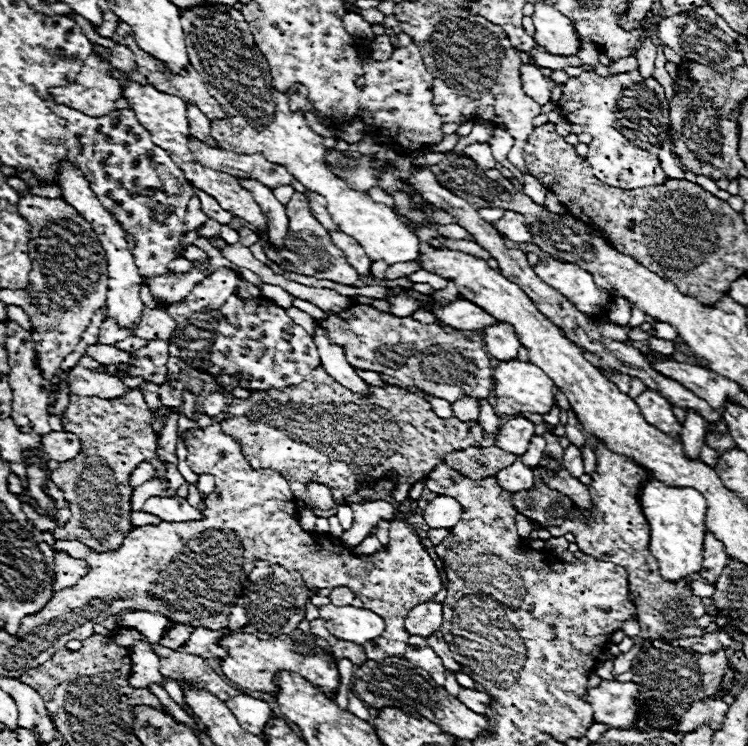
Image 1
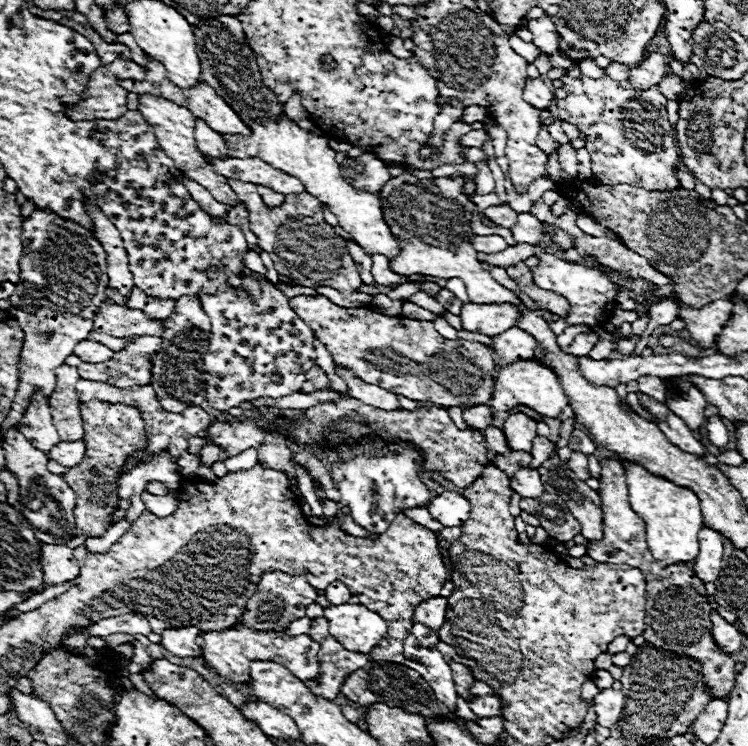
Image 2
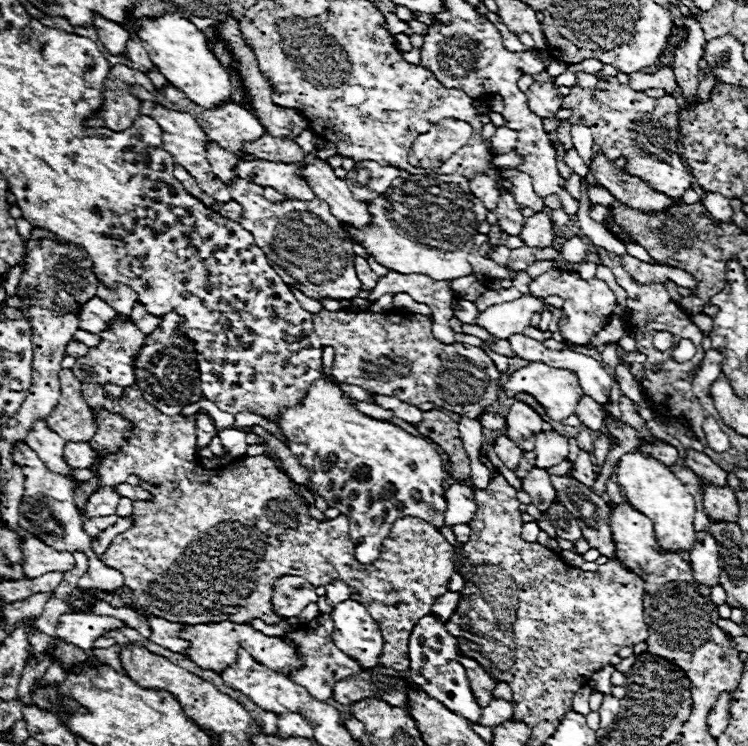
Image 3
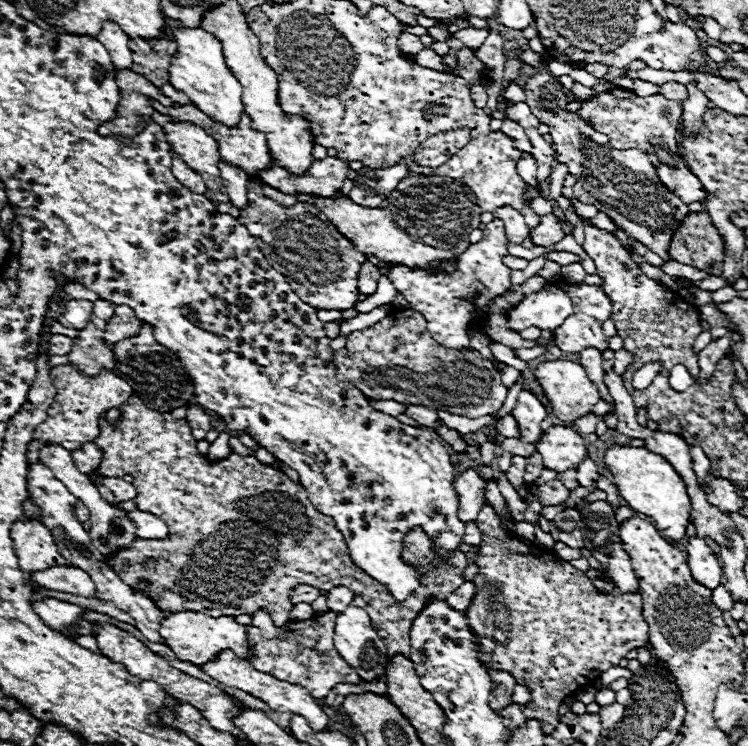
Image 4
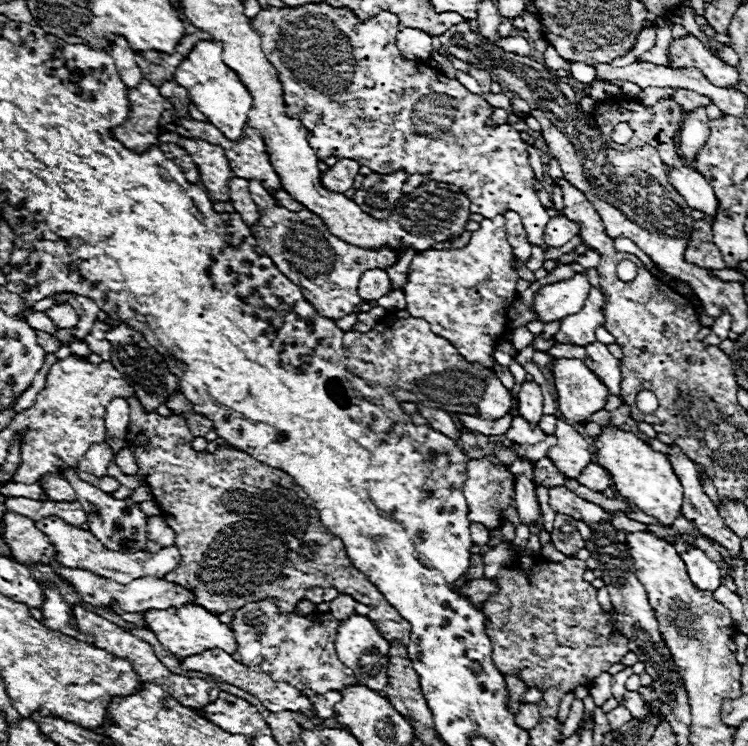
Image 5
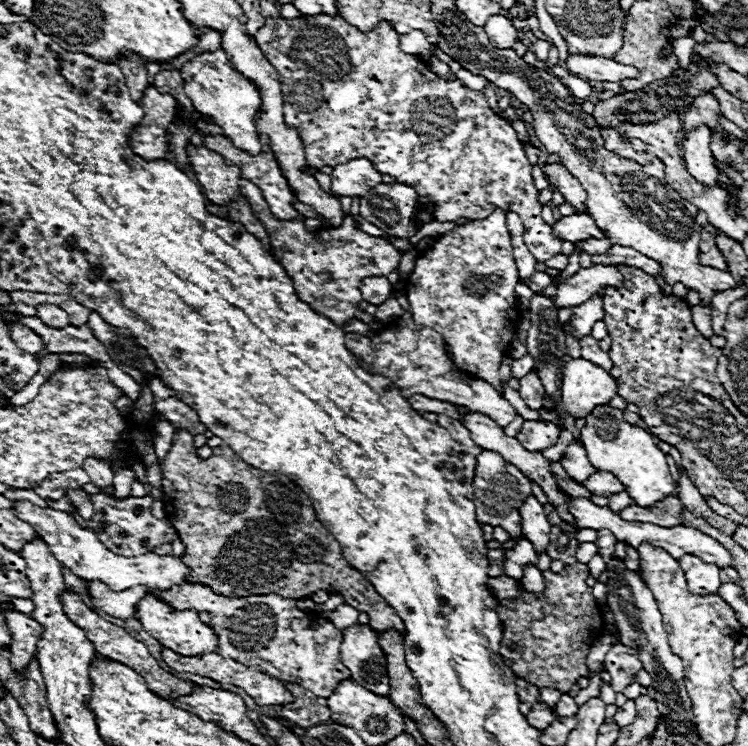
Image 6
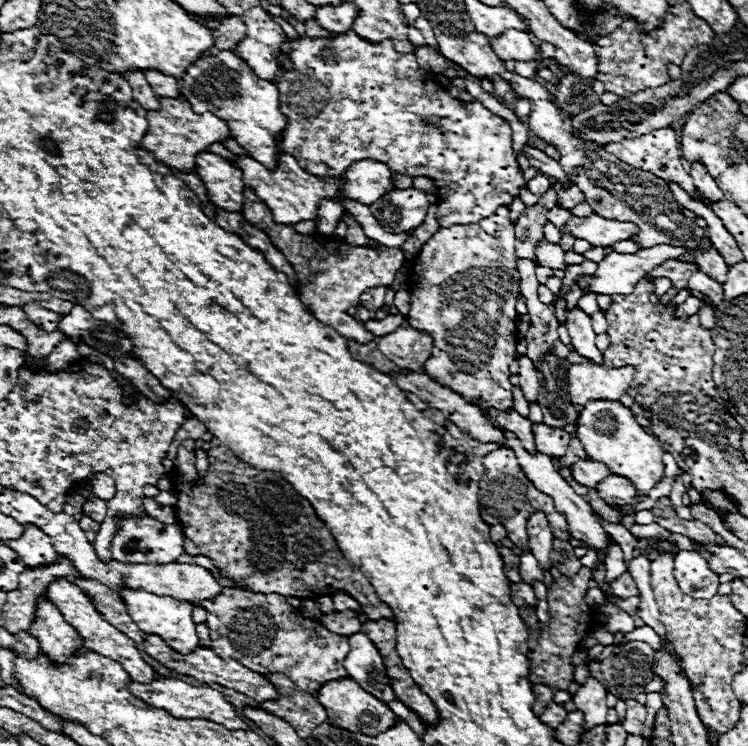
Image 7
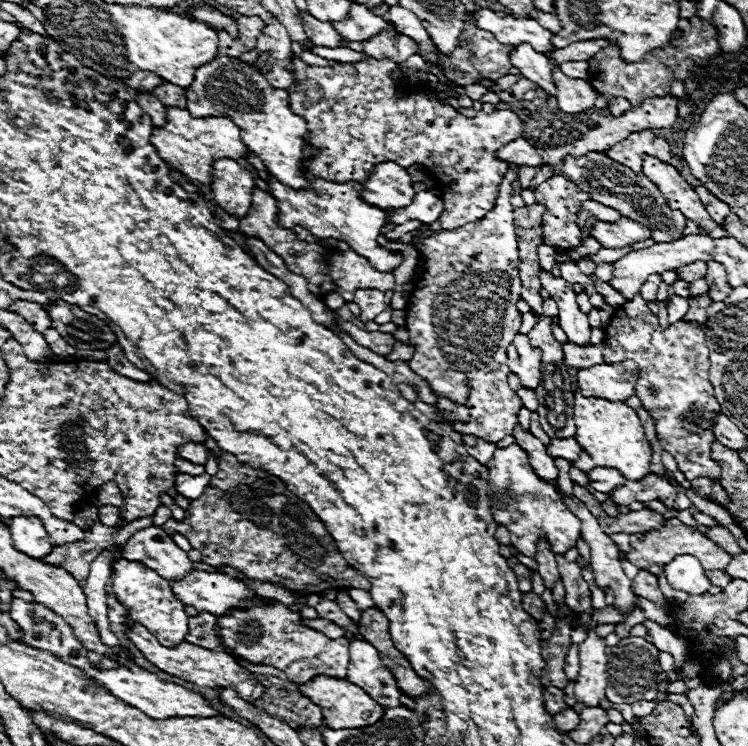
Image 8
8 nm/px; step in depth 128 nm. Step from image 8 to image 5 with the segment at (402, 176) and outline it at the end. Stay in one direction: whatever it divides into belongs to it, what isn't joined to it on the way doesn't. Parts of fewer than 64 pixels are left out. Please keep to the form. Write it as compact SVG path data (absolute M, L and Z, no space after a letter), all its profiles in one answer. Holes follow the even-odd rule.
M338 160L334 166L330 166L326 172L322 172L320 182L324 184L326 190L330 190L330 192L342 192L344 194L348 188L352 188L358 170L360 170L358 162Z

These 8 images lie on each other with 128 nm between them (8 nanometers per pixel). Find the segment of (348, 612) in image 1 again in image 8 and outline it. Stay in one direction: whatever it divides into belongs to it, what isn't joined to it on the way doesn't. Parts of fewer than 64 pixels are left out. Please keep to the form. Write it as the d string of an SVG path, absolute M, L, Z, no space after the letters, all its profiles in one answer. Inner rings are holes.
M356 638L350 642L350 664L346 680L360 686L380 706L386 708L400 706L402 692L396 686L392 672L382 664L378 650L364 638Z

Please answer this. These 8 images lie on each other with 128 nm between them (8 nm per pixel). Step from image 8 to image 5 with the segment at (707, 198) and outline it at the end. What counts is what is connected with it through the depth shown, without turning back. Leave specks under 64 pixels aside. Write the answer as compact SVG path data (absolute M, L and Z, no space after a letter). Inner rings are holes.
M696 108L688 112L680 128L680 150L690 164L694 162L696 152L704 146L708 136L710 136L710 128L708 128L706 108Z

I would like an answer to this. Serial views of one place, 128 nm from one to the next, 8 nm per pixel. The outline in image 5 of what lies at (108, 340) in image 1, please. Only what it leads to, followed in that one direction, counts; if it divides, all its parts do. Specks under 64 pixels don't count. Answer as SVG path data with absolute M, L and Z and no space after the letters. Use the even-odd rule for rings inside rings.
M70 304L64 306L54 306L46 312L46 316L58 326L58 328L76 328L78 324L78 314Z

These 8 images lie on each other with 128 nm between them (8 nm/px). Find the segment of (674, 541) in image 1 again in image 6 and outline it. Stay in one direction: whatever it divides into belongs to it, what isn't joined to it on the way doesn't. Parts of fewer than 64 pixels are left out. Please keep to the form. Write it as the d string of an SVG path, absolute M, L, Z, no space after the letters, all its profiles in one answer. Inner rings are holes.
M598 406L586 416L586 426L580 430L580 442L588 452L590 464L598 470L612 472L626 486L626 492L638 506L654 506L666 496L676 496L676 484L670 476L666 454L654 444L652 434L622 418L624 412L610 406Z

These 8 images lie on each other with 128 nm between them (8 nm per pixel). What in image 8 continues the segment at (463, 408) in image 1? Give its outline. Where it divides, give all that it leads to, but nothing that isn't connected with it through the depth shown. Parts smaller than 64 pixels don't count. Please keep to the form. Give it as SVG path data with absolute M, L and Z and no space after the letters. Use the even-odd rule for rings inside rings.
M552 438L550 444L546 446L546 452L552 458L564 458L564 460L572 462L572 460L578 458L582 448L576 442L576 438Z

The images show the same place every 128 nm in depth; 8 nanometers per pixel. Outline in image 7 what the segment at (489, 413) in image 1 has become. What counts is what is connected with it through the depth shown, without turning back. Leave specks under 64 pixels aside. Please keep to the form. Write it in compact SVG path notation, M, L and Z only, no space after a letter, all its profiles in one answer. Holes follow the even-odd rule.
M534 512L530 518L528 518L528 546L530 546L530 552L534 554L534 558L540 562L542 568L550 570L552 568L552 562L550 562L550 552L552 552L552 528L546 520L546 514L544 512Z

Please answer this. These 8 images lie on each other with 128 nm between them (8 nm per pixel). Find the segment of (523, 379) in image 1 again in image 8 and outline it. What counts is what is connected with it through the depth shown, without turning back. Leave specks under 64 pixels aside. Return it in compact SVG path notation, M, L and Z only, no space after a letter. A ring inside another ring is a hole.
M624 360L618 364L596 364L576 372L578 390L584 396L614 402L624 402L628 396L632 396L638 378L638 368L632 360Z

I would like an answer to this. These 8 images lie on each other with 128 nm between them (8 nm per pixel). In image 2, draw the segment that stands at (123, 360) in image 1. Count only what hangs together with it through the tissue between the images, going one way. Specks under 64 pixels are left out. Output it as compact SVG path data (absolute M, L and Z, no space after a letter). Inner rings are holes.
M88 340L88 342L80 342L76 344L74 356L78 356L82 362L106 362L114 356L114 352L106 346L102 346L100 342Z

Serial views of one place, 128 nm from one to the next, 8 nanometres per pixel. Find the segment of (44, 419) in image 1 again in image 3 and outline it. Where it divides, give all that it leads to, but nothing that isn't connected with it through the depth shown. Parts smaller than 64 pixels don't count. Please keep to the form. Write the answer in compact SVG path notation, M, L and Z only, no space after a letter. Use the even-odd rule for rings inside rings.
M40 418L40 422L34 422L32 430L28 430L26 444L36 450L36 454L44 460L50 470L68 476L70 468L64 462L64 440L48 428L46 420Z

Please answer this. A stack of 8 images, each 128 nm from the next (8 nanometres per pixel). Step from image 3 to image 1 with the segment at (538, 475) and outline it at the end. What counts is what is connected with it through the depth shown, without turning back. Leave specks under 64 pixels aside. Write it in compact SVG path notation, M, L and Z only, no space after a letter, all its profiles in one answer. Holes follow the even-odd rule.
M518 458L512 466L506 466L504 470L498 470L496 480L500 482L500 486L504 486L504 490L516 492L516 490L528 490L534 484L534 474Z

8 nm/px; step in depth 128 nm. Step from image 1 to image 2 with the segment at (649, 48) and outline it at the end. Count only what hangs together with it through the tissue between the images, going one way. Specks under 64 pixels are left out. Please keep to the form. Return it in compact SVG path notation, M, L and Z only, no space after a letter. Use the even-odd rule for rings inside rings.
M650 52L644 62L640 62L640 66L632 68L629 81L632 88L636 90L648 90L654 84L660 84L662 76L668 72L668 62L666 56L658 54L658 52Z

